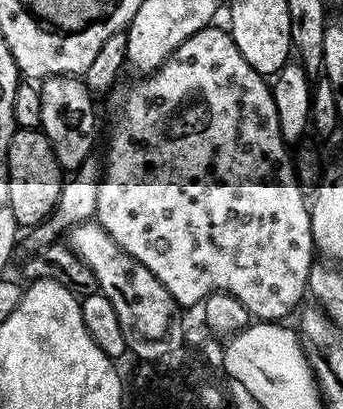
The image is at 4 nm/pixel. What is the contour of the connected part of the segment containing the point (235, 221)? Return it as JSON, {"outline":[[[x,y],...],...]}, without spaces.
{"outline":[[[218,25],[205,27],[188,37],[188,41],[181,43],[157,71],[139,79],[142,80],[127,93],[126,104],[122,107],[122,120],[115,125],[106,143],[106,163],[104,159],[104,170],[96,193],[94,219],[105,229],[108,237],[112,237],[112,241],[124,249],[124,253],[136,257],[136,261],[140,261],[140,265],[144,265],[144,269],[148,269],[148,273],[152,273],[160,285],[164,285],[164,289],[168,289],[179,308],[197,308],[212,293],[223,291],[236,297],[236,301],[240,301],[240,305],[244,305],[244,309],[248,309],[255,320],[285,320],[285,315],[303,302],[302,294],[307,294],[306,282],[310,267],[316,262],[316,252],[310,228],[308,199],[302,196],[304,188],[297,181],[294,164],[288,154],[288,144],[280,133],[276,105],[270,92],[271,84],[260,73],[256,73],[248,61],[244,61],[229,30],[222,28],[221,31]]]}

